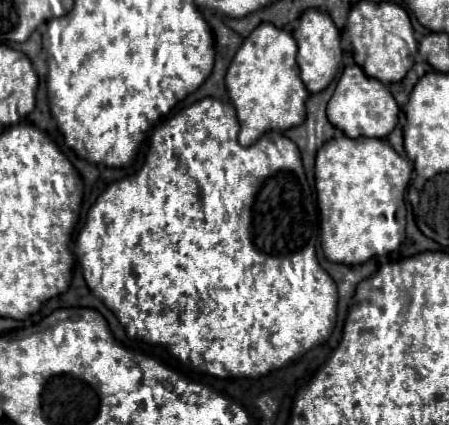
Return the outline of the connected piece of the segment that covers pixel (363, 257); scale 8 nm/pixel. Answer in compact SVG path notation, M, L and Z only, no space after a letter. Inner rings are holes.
M339 135L339 137L333 137L331 141L327 141L319 151L317 151L317 163L315 163L315 189L317 189L317 203L319 211L321 211L321 247L325 257L333 263L345 263L345 265L359 265L359 263L365 263L367 259L375 257L375 255L382 256L385 253L391 253L399 247L403 235L405 235L406 226L406 208L403 202L403 195L407 191L411 179L411 161L397 155L395 149L385 141L385 139L369 139L369 137L357 137L357 139L351 139L347 135Z

